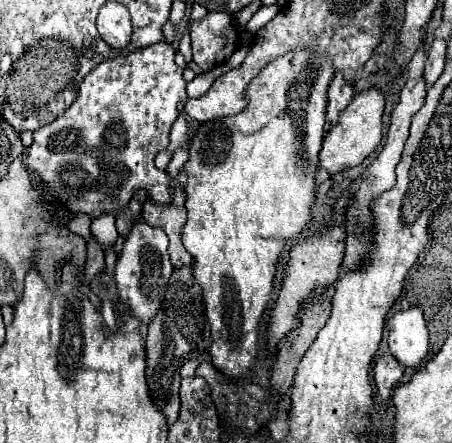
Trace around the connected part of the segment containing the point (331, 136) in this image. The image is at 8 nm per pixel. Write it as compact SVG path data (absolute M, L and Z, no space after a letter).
M370 87L368 91L354 95L350 105L342 111L340 123L334 125L324 137L324 145L320 151L320 167L324 167L328 173L340 173L354 165L360 165L370 153L374 153L382 139L384 105L386 105L386 95L378 87Z

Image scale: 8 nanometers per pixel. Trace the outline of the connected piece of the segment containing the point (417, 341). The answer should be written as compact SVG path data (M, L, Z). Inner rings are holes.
M418 307L388 319L388 345L402 367L420 369L428 355L428 327Z

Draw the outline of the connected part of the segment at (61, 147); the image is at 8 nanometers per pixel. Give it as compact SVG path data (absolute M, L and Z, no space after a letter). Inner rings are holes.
M160 41L128 55L102 61L84 77L78 99L56 121L34 131L34 143L28 149L24 165L30 173L40 177L44 201L54 205L58 215L76 217L86 213L92 219L102 213L116 215L116 211L130 203L134 191L146 191L152 203L170 203L170 177L154 165L154 159L168 147L170 127L178 117L178 103L188 99L186 81L182 69L174 63L174 57L176 49L170 43Z

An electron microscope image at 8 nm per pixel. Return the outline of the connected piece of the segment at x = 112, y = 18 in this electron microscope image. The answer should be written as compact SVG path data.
M106 3L98 13L98 33L110 47L126 47L132 35L128 9L120 3Z

